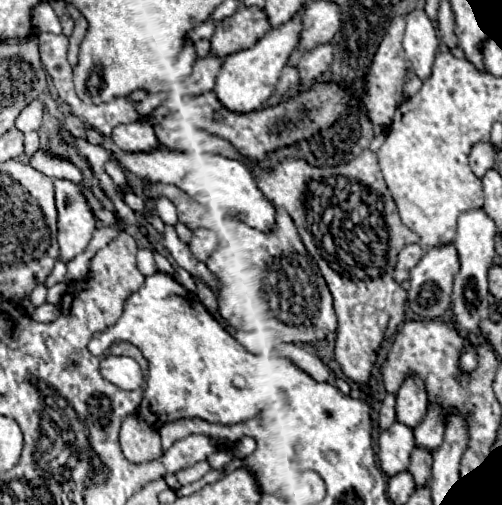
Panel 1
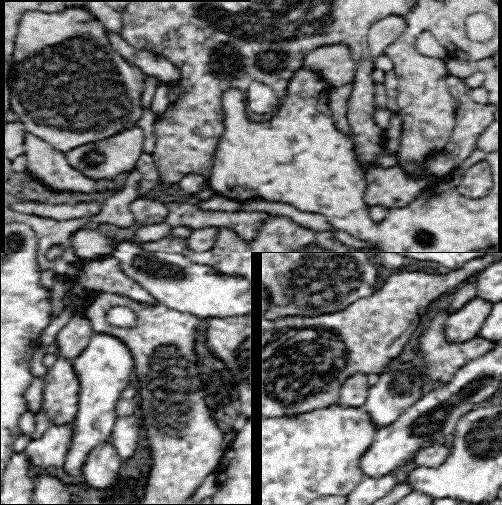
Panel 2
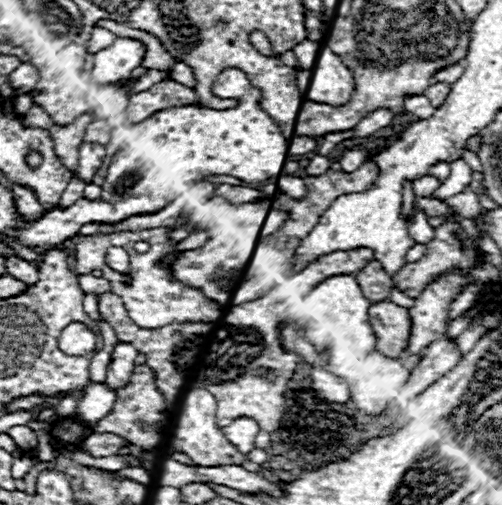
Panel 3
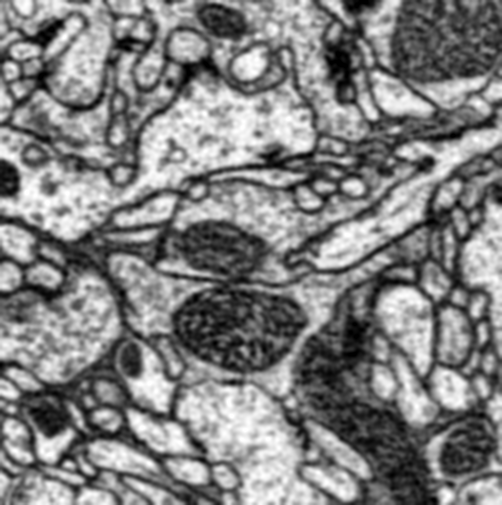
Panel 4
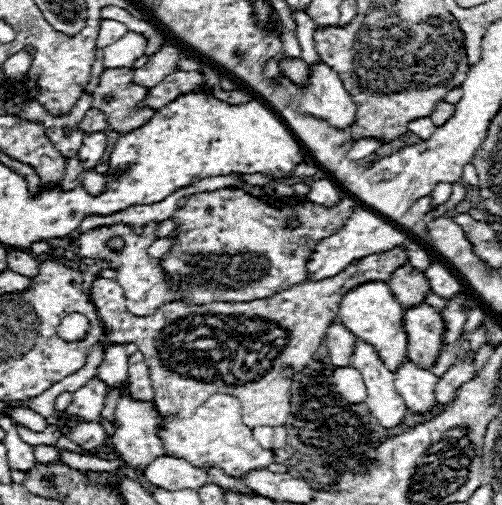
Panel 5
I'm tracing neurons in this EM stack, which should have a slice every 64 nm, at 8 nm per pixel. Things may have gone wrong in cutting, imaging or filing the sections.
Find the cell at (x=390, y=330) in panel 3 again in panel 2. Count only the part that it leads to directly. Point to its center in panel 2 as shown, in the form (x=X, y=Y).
(x=60, y=383)

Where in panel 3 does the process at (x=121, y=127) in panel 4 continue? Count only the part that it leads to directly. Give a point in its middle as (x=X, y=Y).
(x=91, y=157)

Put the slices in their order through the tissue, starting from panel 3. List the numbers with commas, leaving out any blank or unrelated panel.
3, 5, 4, 1, 2

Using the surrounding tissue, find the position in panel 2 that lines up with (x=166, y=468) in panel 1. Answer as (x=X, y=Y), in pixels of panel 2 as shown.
(x=362, y=78)

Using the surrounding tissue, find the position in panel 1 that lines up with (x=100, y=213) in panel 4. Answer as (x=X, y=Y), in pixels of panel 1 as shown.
(x=324, y=401)

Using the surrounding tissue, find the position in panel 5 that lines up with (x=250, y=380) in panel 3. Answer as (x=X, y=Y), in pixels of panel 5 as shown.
(x=271, y=378)

